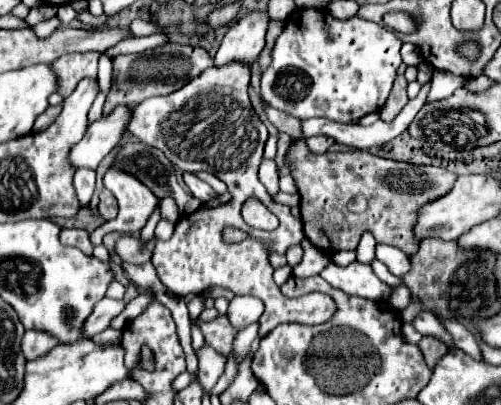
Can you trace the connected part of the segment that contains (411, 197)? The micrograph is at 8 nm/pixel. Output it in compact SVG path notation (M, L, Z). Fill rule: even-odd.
M305 139L291 141L287 149L291 161L291 177L301 195L301 221L305 237L323 253L353 251L359 239L369 231L377 243L399 247L413 257L419 239L413 233L421 205L445 197L457 179L443 167L411 165L371 155L369 151L345 151L315 155L307 149Z

